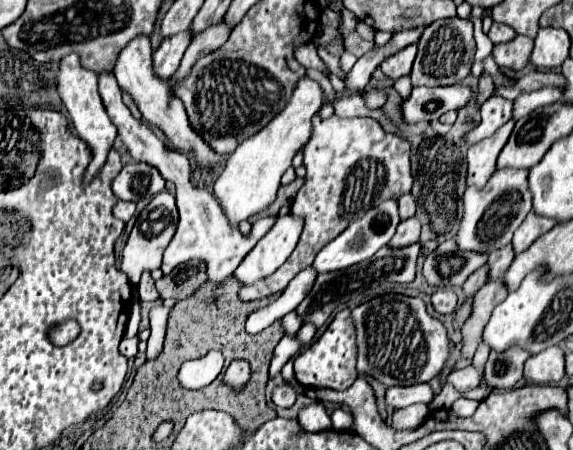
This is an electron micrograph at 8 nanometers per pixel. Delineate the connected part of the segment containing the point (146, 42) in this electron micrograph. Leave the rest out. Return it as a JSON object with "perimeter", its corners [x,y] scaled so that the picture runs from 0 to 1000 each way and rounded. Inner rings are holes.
{"perimeter":[[[255,76],[230,84],[227,98],[220,98],[220,107],[213,116],[206,116],[206,129],[199,142],[199,164],[202,164],[209,196],[223,200],[230,209],[234,227],[241,231],[241,244],[248,249],[248,262],[255,271],[276,280],[304,333],[335,342],[339,360],[353,378],[373,378],[398,356],[398,342],[380,342],[380,338],[366,333],[366,324],[360,324],[356,307],[349,307],[346,293],[339,293],[339,284],[332,280],[332,267],[325,262],[325,244],[321,244],[318,227],[311,218],[297,213],[293,182],[272,173],[272,164],[265,160],[265,107],[262,107],[262,84]]]}

